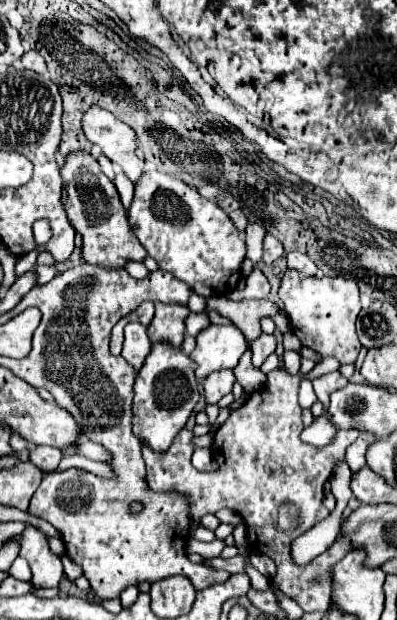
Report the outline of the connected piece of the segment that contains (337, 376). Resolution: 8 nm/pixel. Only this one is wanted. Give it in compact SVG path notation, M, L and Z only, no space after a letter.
M332 372L332 374L326 374L318 380L314 380L314 392L316 392L318 400L322 404L326 404L330 400L330 394L338 388L344 388L346 384L348 384L348 380L340 372Z

